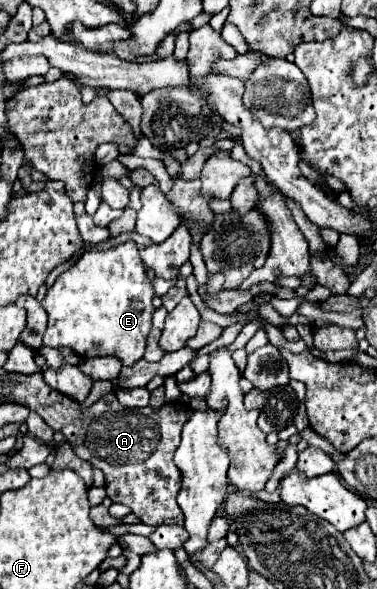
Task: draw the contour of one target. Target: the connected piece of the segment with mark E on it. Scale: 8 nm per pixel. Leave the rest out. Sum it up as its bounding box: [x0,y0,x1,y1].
[40,242,154,366]

